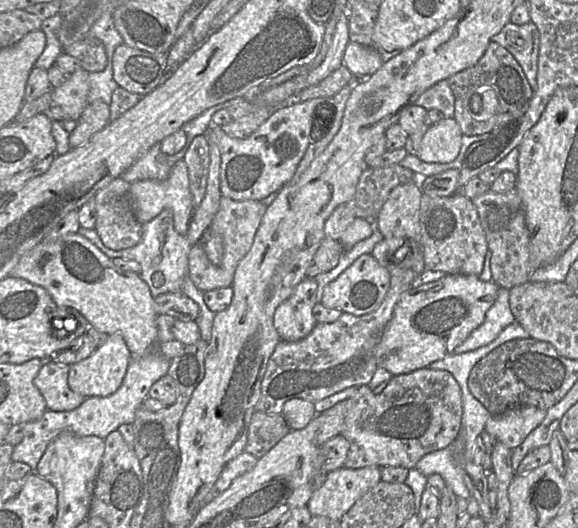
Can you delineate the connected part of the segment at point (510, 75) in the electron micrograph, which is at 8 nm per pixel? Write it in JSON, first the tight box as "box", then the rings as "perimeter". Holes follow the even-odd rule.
{"box":[448,41,533,136],"perimeter":[[[492,41],[477,64],[450,76],[448,83],[455,97],[454,119],[464,136],[489,134],[500,121],[501,115],[526,108],[533,95],[527,77],[515,57],[506,48]],[[488,88],[492,88],[497,95],[498,111],[488,120],[477,121],[473,114],[479,114],[483,107],[479,95]]]}

